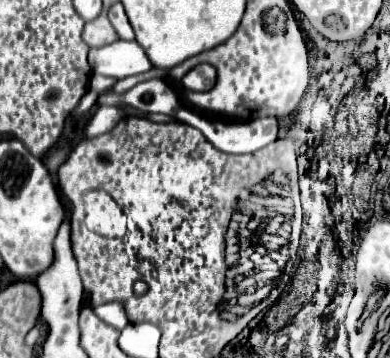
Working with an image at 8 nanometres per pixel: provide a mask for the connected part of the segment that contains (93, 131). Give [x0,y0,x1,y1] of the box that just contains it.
[85,106,123,138]

